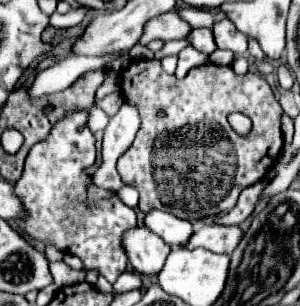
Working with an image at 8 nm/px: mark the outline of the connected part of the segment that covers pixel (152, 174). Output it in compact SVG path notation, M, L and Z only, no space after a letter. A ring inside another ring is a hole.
M131 59L131 63L121 71L119 79L125 101L135 105L139 111L141 127L131 147L119 157L117 171L125 185L131 185L139 191L137 207L143 213L161 209L187 221L223 215L235 207L237 197L245 187L261 181L267 175L267 169L277 163L283 147L279 123L283 109L269 83L261 75L247 73L245 77L239 77L229 65L221 67L209 63L205 67L193 69L185 79L177 79L161 69L159 59ZM159 109L165 111L165 117L157 117ZM233 111L251 117L253 129L249 135L241 137L231 129L227 115Z

